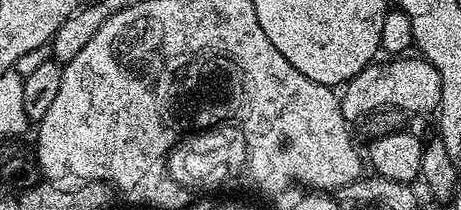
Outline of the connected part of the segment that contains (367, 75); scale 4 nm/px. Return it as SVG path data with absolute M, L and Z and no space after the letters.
M399 56L385 60L389 62L381 64L372 62L344 85L340 104L342 116L349 124L355 123L355 120L361 119L371 110L377 110L383 106L399 108L413 114L431 113L432 115L438 111L441 100L440 72L422 56L409 57Z

